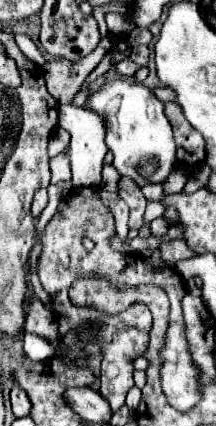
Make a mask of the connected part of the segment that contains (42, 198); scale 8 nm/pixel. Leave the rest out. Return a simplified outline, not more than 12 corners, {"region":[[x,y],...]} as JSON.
{"region":[[47,190],[35,192],[33,216],[39,218],[41,210],[47,206]]}

